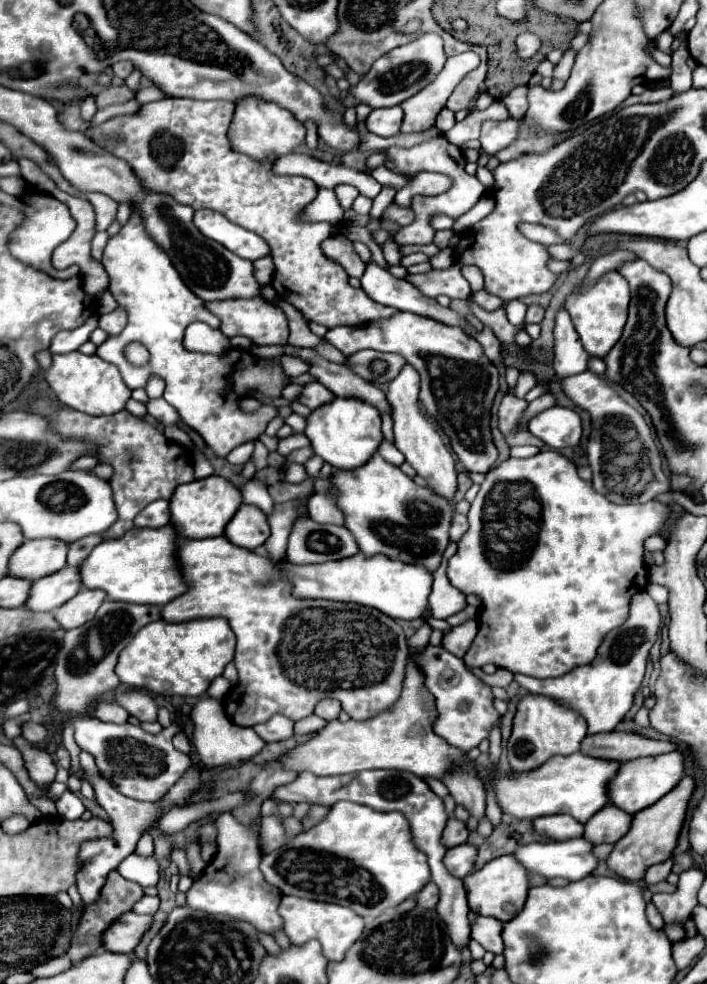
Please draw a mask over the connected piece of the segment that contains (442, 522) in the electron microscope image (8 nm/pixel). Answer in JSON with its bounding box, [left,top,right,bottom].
[327,453,455,573]

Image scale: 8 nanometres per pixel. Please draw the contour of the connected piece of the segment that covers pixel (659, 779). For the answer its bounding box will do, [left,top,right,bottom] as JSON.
[609,751,685,815]

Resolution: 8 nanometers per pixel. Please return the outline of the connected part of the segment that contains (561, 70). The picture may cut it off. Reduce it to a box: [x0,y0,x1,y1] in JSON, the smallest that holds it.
[553,49,577,79]

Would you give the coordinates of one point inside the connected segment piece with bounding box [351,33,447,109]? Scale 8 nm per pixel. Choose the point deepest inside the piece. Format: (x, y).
(404, 71)

